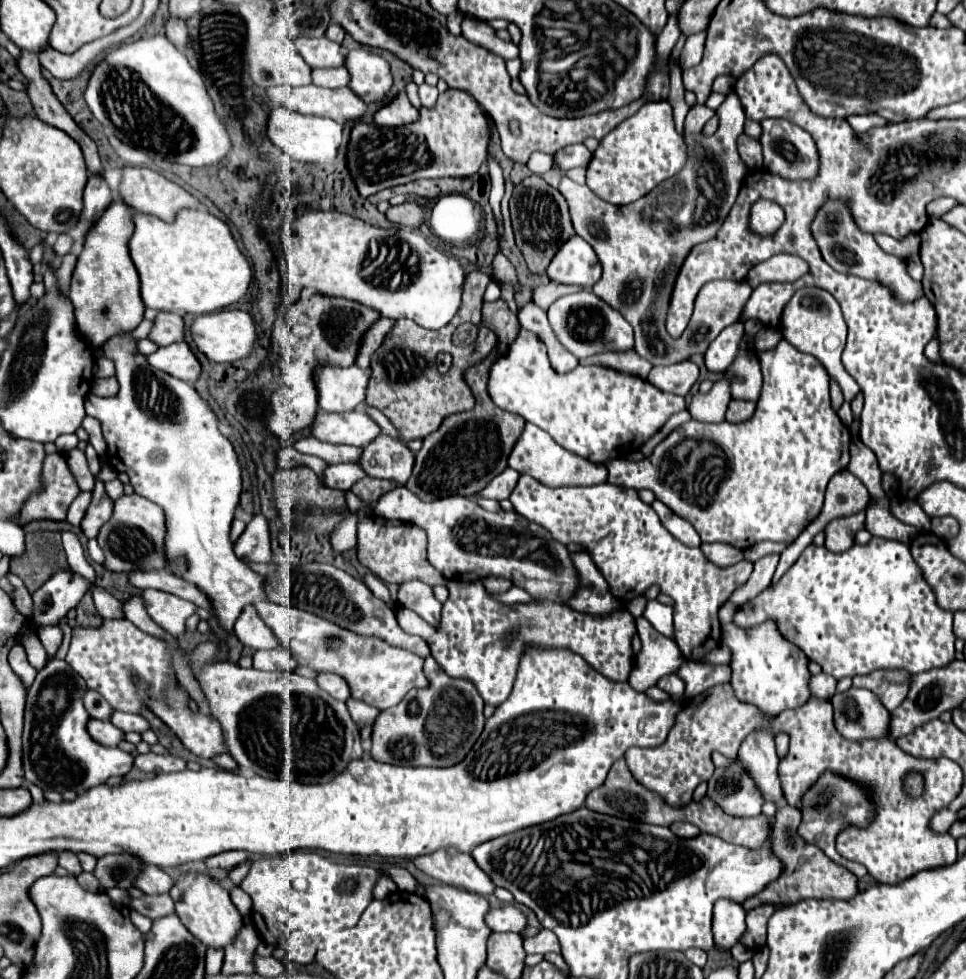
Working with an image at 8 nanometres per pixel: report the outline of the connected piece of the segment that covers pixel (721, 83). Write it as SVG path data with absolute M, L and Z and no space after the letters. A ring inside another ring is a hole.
M721 76L713 82L713 92L719 92L719 94L729 94L733 90L733 84L735 80L731 76Z

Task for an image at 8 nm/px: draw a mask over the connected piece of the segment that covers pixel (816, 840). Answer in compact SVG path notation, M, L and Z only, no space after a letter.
M823 774L817 784L813 786L817 788L817 800L813 798L813 802L817 802L815 806L807 804L807 808L803 810L803 820L797 828L797 834L807 842L807 844L817 844L833 862L845 866L847 870L851 870L857 878L865 876L867 870L857 864L857 862L847 862L837 850L835 850L835 836L839 834L839 830L847 824L857 824L857 826L867 826L869 824L869 818L871 818L871 812L873 812L873 804L871 804L871 798L867 796L867 792L863 788L859 788L857 784L851 784L847 782L845 778L841 776L835 776L835 774Z

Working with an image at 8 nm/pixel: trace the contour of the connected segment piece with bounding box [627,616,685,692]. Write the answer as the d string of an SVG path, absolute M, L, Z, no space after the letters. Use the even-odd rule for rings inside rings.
M637 618L637 632L641 638L641 652L635 656L633 670L629 674L629 684L645 692L653 684L657 684L659 678L673 674L685 658L681 658L681 652L677 650L677 644L657 632L647 618Z

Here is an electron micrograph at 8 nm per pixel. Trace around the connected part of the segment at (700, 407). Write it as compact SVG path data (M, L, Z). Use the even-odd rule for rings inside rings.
M727 376L717 380L707 394L695 394L689 404L689 414L699 422L721 422L725 420L725 410L731 400L731 382Z

